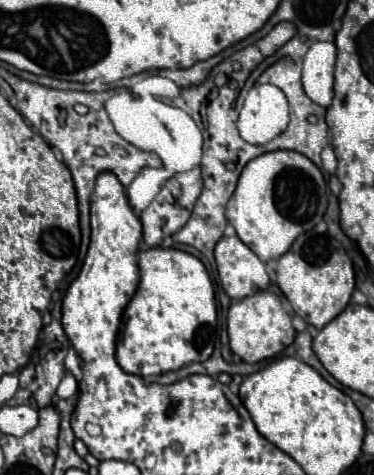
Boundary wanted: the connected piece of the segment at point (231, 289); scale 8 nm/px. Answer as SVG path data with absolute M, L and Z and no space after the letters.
M222 236L214 248L214 258L222 288L232 300L268 288L270 278L264 262L238 236Z

